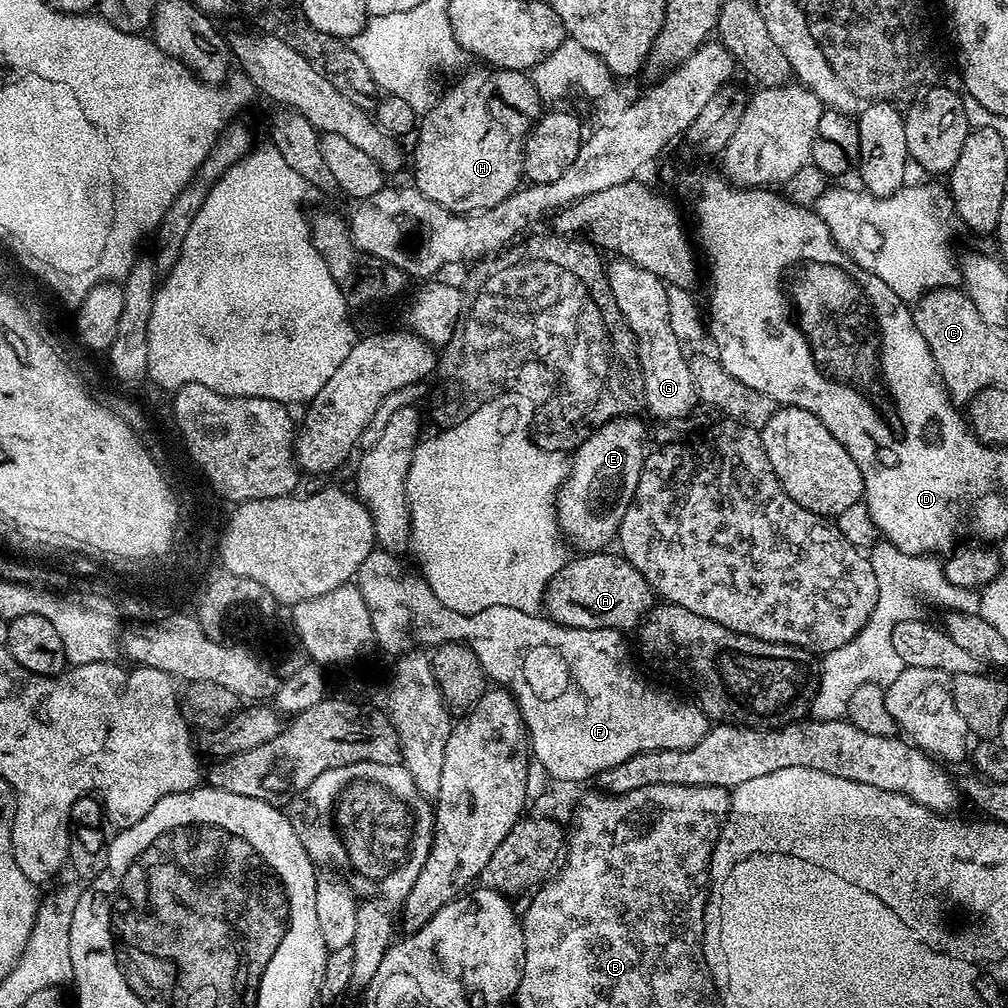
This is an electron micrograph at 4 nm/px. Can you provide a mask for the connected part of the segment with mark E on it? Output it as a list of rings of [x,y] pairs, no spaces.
[[[635,415],[619,416],[614,420],[605,422],[600,427],[591,431],[585,437],[580,447],[576,449],[575,467],[572,473],[560,484],[556,491],[556,527],[559,528],[561,537],[569,545],[572,544],[581,553],[599,552],[609,547],[608,543],[617,539],[620,530],[620,519],[634,490],[638,484],[638,474],[644,465],[646,455],[645,437],[640,432],[641,421]]]

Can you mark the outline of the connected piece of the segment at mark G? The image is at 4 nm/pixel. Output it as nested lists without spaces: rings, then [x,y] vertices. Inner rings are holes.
[[[619,258],[613,259],[612,265],[607,265],[606,275],[608,277],[608,288],[614,294],[616,303],[620,310],[623,323],[633,332],[636,341],[636,353],[642,373],[642,402],[644,408],[653,419],[661,416],[681,416],[683,419],[689,417],[692,408],[698,404],[696,397],[696,386],[691,376],[690,363],[687,355],[684,356],[682,342],[672,332],[670,317],[668,315],[668,299],[666,298],[666,284],[656,275],[650,274],[648,270],[629,260]]]

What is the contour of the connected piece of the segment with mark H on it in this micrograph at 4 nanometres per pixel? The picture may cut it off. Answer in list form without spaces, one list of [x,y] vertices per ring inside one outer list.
[[[476,66],[448,93],[441,95],[436,104],[419,121],[415,133],[416,149],[410,152],[414,187],[440,207],[455,213],[481,212],[494,207],[521,187],[524,176],[524,138],[528,129],[542,114],[542,101],[532,85],[531,75],[509,68]]]

